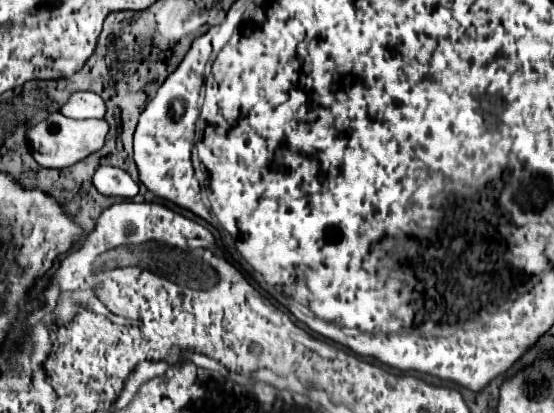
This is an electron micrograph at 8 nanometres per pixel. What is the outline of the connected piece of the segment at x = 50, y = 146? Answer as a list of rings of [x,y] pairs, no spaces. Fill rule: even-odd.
[[[50,113],[50,117],[42,123],[38,123],[36,127],[32,127],[28,131],[28,141],[32,147],[32,157],[48,169],[64,169],[70,167],[78,161],[82,161],[84,157],[96,153],[98,149],[102,149],[104,139],[108,133],[108,123],[104,119],[88,119],[88,121],[76,121],[76,119],[68,119],[62,113]]]

